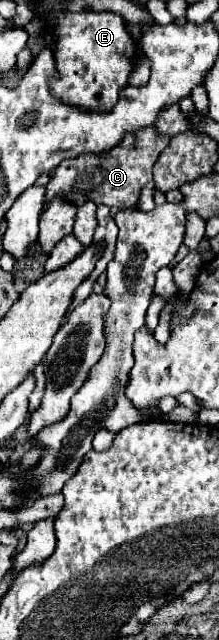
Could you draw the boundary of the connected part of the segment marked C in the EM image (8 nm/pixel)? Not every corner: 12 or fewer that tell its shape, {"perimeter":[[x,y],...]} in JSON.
{"perimeter":[[177,104],[103,154],[63,160],[47,184],[81,206],[133,208],[171,136]]}

